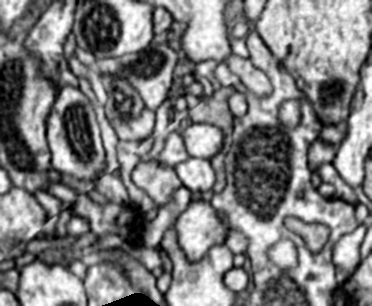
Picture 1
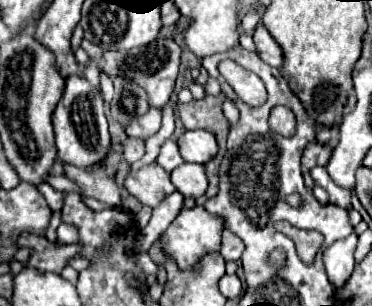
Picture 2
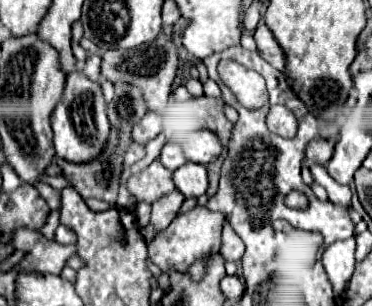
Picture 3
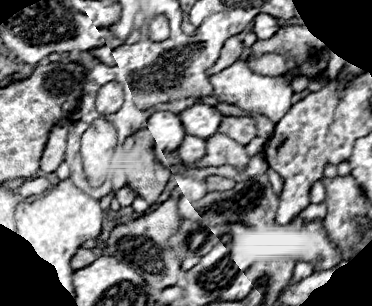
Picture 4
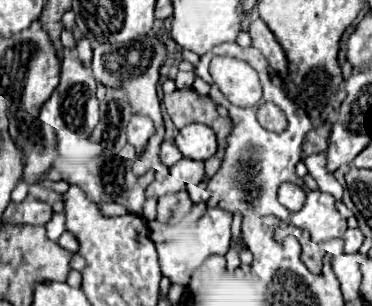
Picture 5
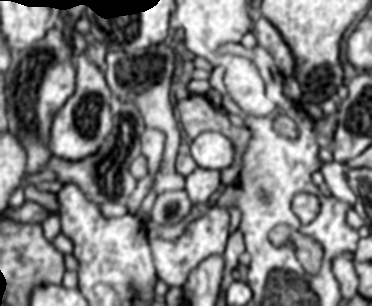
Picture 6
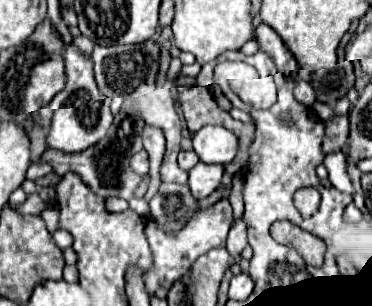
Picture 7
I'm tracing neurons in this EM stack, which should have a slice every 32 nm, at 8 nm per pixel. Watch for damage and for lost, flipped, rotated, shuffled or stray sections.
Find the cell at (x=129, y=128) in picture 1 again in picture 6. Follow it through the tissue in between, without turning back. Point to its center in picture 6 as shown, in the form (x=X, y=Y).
(x=153, y=140)

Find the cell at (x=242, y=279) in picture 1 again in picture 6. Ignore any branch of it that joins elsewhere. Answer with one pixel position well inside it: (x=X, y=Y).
(x=239, y=294)

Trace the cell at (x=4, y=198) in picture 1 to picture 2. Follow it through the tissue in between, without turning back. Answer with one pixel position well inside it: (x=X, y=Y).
(x=23, y=210)

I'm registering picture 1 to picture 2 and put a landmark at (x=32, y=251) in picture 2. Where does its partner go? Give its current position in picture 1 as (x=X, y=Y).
(x=39, y=245)

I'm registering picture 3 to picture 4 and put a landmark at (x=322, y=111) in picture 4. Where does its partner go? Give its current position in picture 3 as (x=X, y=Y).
(x=129, y=291)

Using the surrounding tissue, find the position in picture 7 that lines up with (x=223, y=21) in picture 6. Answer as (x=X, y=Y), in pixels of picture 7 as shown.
(x=222, y=27)

